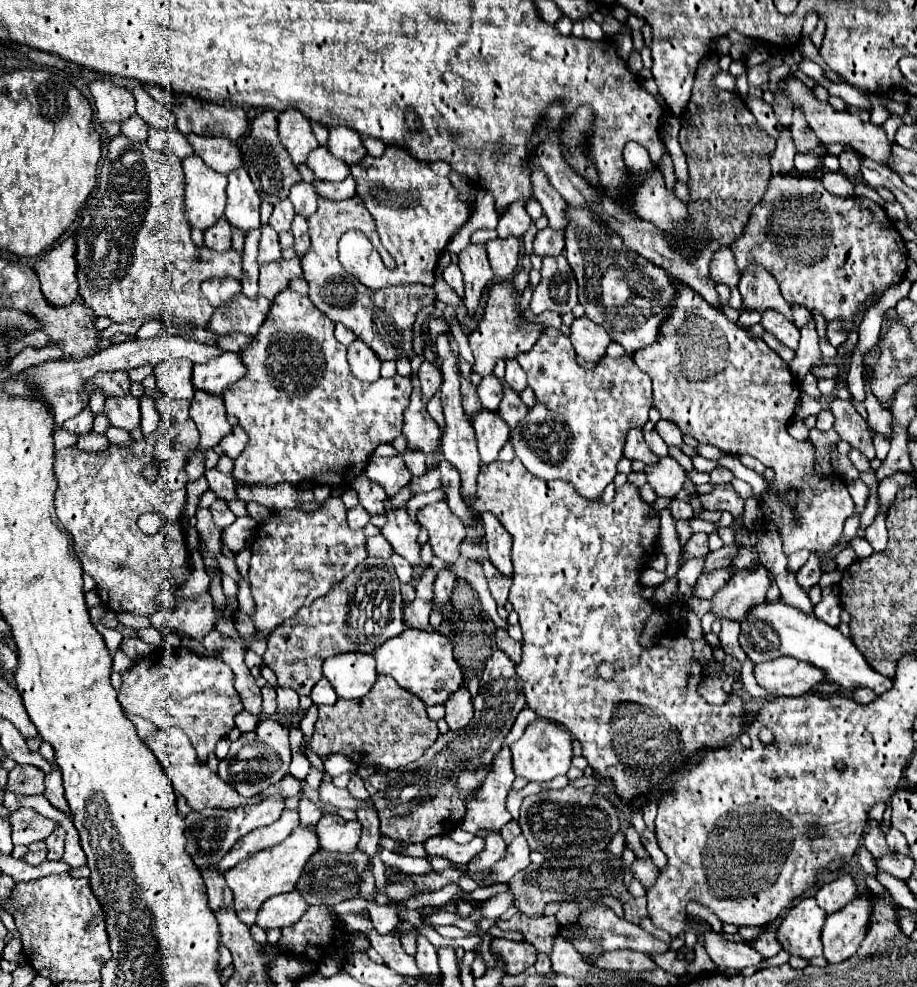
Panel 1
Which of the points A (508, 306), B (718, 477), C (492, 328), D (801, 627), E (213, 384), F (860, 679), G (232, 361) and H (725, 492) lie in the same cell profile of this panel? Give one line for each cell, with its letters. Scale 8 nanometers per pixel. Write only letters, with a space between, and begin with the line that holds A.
A C
B
D F
E G
H

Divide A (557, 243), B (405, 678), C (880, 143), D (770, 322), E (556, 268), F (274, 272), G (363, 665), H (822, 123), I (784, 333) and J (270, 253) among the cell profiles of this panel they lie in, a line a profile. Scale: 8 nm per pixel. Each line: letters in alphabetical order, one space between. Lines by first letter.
A
B
C H
D I
E
F
G
J

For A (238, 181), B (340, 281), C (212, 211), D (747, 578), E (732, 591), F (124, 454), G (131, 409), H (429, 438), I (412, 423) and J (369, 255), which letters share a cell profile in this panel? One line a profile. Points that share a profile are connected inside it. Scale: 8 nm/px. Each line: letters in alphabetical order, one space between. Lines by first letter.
A
B
C
D E
F
G
H I
J

